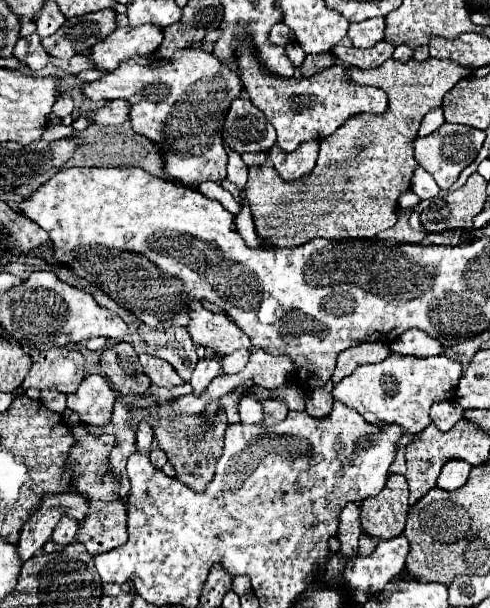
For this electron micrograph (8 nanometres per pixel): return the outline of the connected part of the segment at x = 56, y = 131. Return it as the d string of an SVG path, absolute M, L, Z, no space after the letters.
M49 125L49 127L45 129L45 133L43 133L41 139L51 142L71 137L71 133L73 133L73 127L65 127L65 125Z

